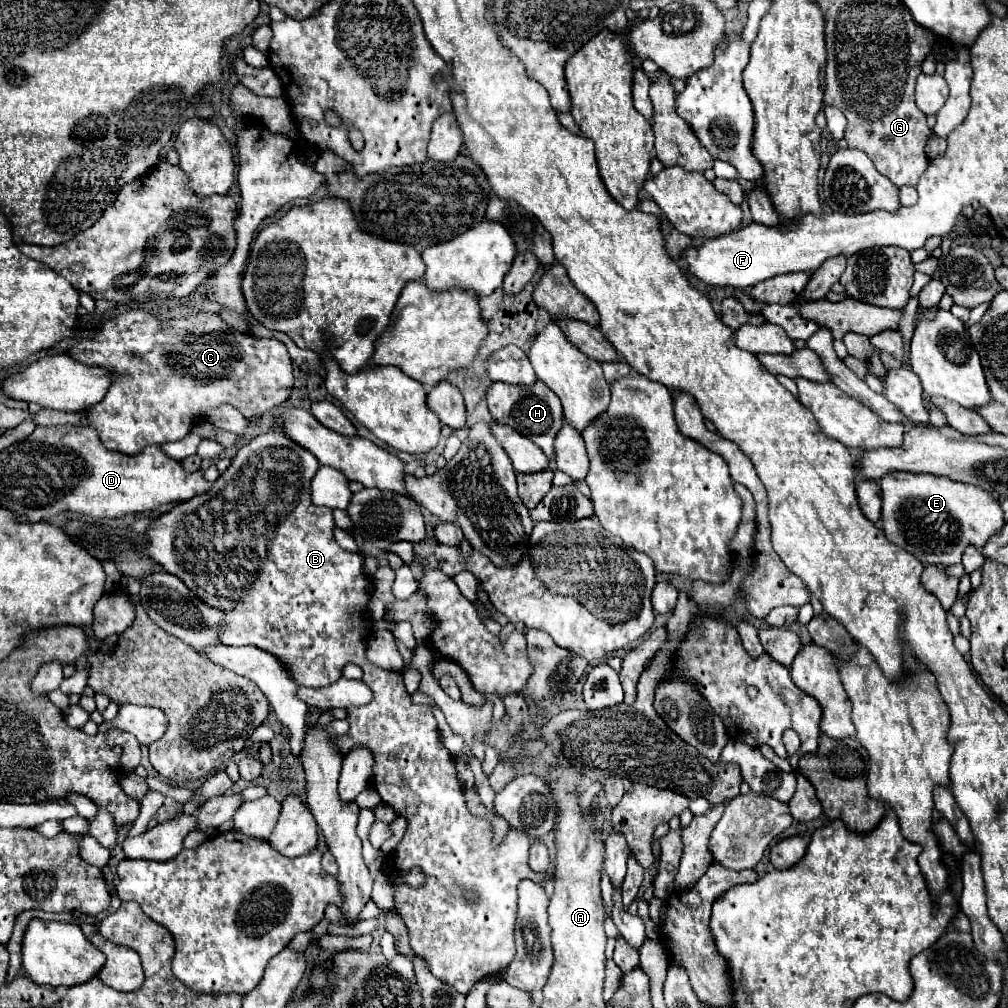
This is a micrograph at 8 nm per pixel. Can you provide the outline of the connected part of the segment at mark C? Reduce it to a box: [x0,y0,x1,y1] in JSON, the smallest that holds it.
[70,310,294,454]

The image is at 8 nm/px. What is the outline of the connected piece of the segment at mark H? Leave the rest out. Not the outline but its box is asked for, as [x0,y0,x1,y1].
[486,380,564,458]

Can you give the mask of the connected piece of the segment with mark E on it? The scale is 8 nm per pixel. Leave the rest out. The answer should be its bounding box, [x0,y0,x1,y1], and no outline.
[880,472,1004,566]

